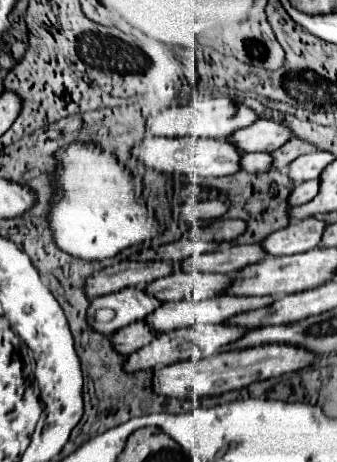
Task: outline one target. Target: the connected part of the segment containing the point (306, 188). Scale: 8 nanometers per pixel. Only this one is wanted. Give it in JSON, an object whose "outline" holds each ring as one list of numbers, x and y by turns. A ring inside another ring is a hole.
{"outline":[[310,180,310,182,302,182,294,186,294,192,290,194,290,202,292,206,300,206,310,202,320,190,320,180]]}

